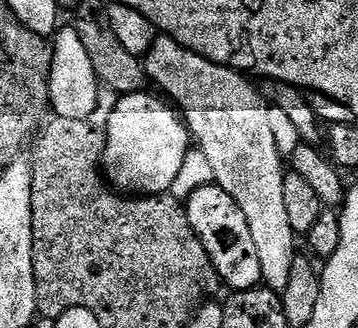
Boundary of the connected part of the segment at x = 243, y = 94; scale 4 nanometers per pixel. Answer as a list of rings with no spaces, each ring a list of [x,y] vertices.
[[[155,35],[152,46],[145,54],[144,65],[149,83],[163,88],[158,90],[180,109],[193,143],[207,156],[212,166],[214,183],[232,194],[236,206],[244,210],[248,230],[256,245],[256,255],[260,257],[262,284],[281,294],[288,286],[296,257],[296,233],[288,223],[288,213],[284,207],[286,172],[284,158],[277,152],[275,137],[268,123],[271,105],[237,68],[212,62],[191,48],[180,46],[180,42],[170,36]]]

